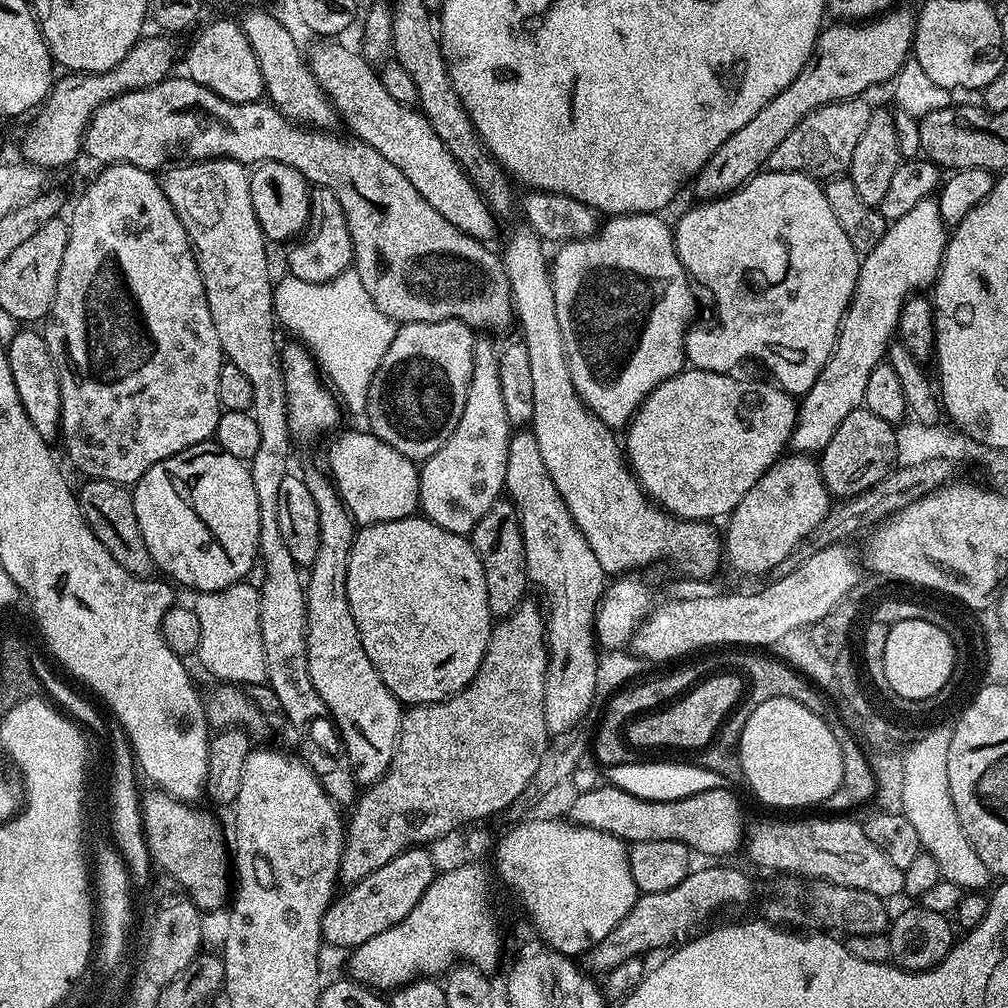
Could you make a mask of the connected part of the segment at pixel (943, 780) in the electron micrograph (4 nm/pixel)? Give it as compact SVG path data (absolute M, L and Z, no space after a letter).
M937 726L929 728L924 736L903 749L904 761L900 768L904 773L900 776L899 807L910 826L914 826L921 849L938 862L941 880L954 882L954 886L964 892L978 892L987 889L987 884L991 885L994 877L990 870L986 870L986 862L978 858L974 846L970 846L970 838L966 838L966 830L962 830L962 822L958 822L958 814L954 810L954 798L950 798L948 759L951 741L952 728Z

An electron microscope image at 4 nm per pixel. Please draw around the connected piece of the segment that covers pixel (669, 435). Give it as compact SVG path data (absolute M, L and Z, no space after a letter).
M688 366L659 384L641 402L622 444L640 487L665 512L671 512L681 520L716 522L719 516L727 518L738 502L746 498L750 486L754 486L754 482L785 455L796 425L798 404L789 392L775 383L767 383L739 380L736 374L704 372L701 368Z

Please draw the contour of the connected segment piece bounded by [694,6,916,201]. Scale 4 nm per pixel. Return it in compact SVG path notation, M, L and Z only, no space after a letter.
M893 6L887 12L882 12L879 16L863 22L832 23L836 24L829 23L821 31L806 66L798 70L798 78L794 78L794 82L790 82L786 90L770 98L770 102L766 102L766 106L762 106L762 110L758 110L758 114L754 114L754 118L750 118L750 122L742 126L742 130L730 134L730 138L726 138L726 142L722 142L722 146L718 146L718 150L714 150L712 157L704 163L699 176L694 180L696 192L700 195L701 201L716 200L719 196L726 196L742 187L751 176L755 176L767 165L770 154L778 150L778 145L786 139L786 134L790 134L790 130L794 130L794 126L798 126L798 122L802 122L806 114L839 100L854 100L863 97L868 94L864 92L870 91L871 88L884 83L887 85L895 80L898 70L908 61L914 48L916 18L913 9Z

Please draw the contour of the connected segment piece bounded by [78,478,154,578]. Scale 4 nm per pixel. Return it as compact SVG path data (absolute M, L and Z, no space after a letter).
M105 480L83 481L85 484L78 488L80 509L98 542L110 550L110 558L118 562L128 572L129 576L148 578L154 572L154 565L150 558L150 550L146 550L146 538L142 538L142 530L138 530L138 518L134 514L132 493L123 484L106 482Z

